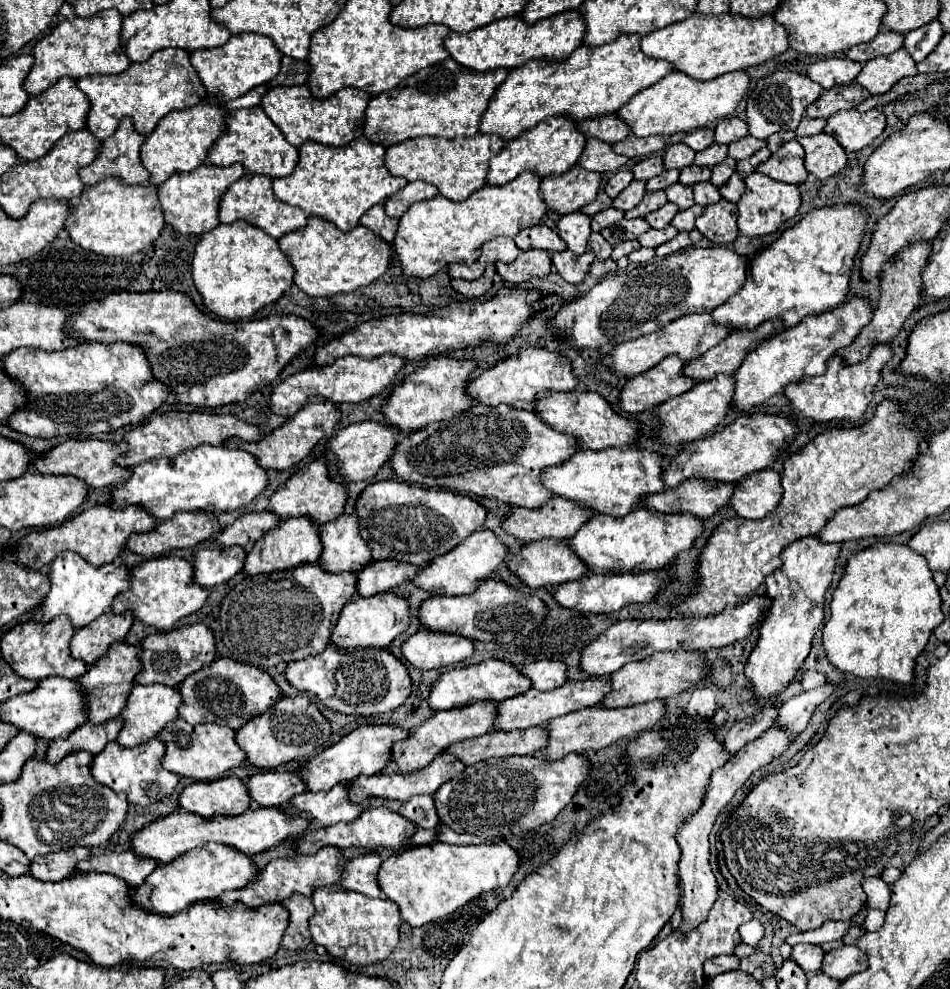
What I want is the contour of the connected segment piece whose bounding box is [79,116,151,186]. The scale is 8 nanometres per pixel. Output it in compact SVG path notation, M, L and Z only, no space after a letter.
M123 118L119 128L115 130L115 134L111 138L107 138L103 142L103 148L101 148L101 154L99 158L93 160L91 166L85 166L79 170L79 176L83 180L83 184L87 186L93 186L93 184L99 184L101 180L109 178L109 176L119 176L123 178L123 182L127 184L149 184L149 172L145 170L145 166L141 164L141 146L145 144L145 136L139 134L135 128L133 128L133 118Z

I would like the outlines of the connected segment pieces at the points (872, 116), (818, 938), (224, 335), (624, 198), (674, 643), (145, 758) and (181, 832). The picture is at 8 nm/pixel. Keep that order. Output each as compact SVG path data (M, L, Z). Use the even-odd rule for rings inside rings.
M879 108L869 112L837 112L829 116L823 130L831 134L845 148L845 152L863 150L885 130L885 114Z
M829 920L827 924L823 924L821 928L817 930L809 930L809 932L799 932L799 934L791 934L787 938L787 942L793 946L793 944L799 944L799 942L805 942L805 944L823 944L823 942L833 942L833 940L839 940L845 936L847 928L851 928L851 922L845 920L845 922L837 922L837 920Z
M165 290L165 292L141 292L141 294L109 294L103 300L87 302L85 308L75 314L67 330L73 332L73 336L81 336L81 340L87 342L131 342L137 346L143 346L149 358L149 364L153 368L153 374L163 384L171 386L177 400L183 404L193 404L199 408L217 408L223 404L235 404L247 400L253 392L269 386L281 370L305 348L315 344L319 340L319 330L309 320L301 316L263 316L257 320L239 320L237 324L227 324L225 320L209 318L203 314L195 302L181 292Z
M633 180L629 184L629 188L625 188L625 192L621 192L613 200L613 208L617 208L617 210L631 210L631 208L635 208L641 202L643 194L645 194L645 182Z
M753 596L749 602L733 608L731 612L719 612L713 616L679 616L667 620L625 620L607 628L597 640L593 640L581 654L581 666L591 676L609 676L627 662L645 660L653 652L663 650L711 650L723 648L737 640L747 638L753 628L763 620L767 612L767 596Z
M151 738L135 748L123 748L117 742L109 742L107 748L93 758L91 774L97 782L113 788L115 792L125 792L131 804L149 806L165 796L171 796L175 786L181 782L181 776L161 768L161 756L165 756L165 744L159 738Z
M257 808L257 810L245 810L239 816L193 816L191 812L185 810L177 810L161 820L157 820L155 824L147 824L141 832L135 834L133 842L133 852L139 856L149 856L149 858L157 858L161 862L171 862L173 858L177 858L179 854L203 846L207 842L219 842L219 844L231 844L237 850L241 850L247 856L255 856L261 854L285 840L299 840L305 830L309 828L311 820L301 818L301 816L289 816L287 812L279 810L279 808Z

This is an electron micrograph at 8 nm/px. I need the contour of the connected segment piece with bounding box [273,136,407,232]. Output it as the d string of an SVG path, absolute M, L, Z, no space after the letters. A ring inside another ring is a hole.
M365 136L347 146L327 146L319 142L305 142L299 148L299 164L291 176L275 178L273 192L279 200L299 206L309 216L323 216L331 220L341 232L349 232L359 224L359 218L373 206L383 204L389 196L405 188L407 180L389 174L385 166L385 146L373 144Z

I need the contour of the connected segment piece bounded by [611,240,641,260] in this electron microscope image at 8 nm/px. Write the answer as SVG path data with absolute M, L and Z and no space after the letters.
M631 240L631 242L621 242L621 244L617 244L615 248L613 248L613 254L611 254L611 260L619 260L621 256L627 256L629 252L633 252L633 250L637 250L641 244L637 242L637 240Z

